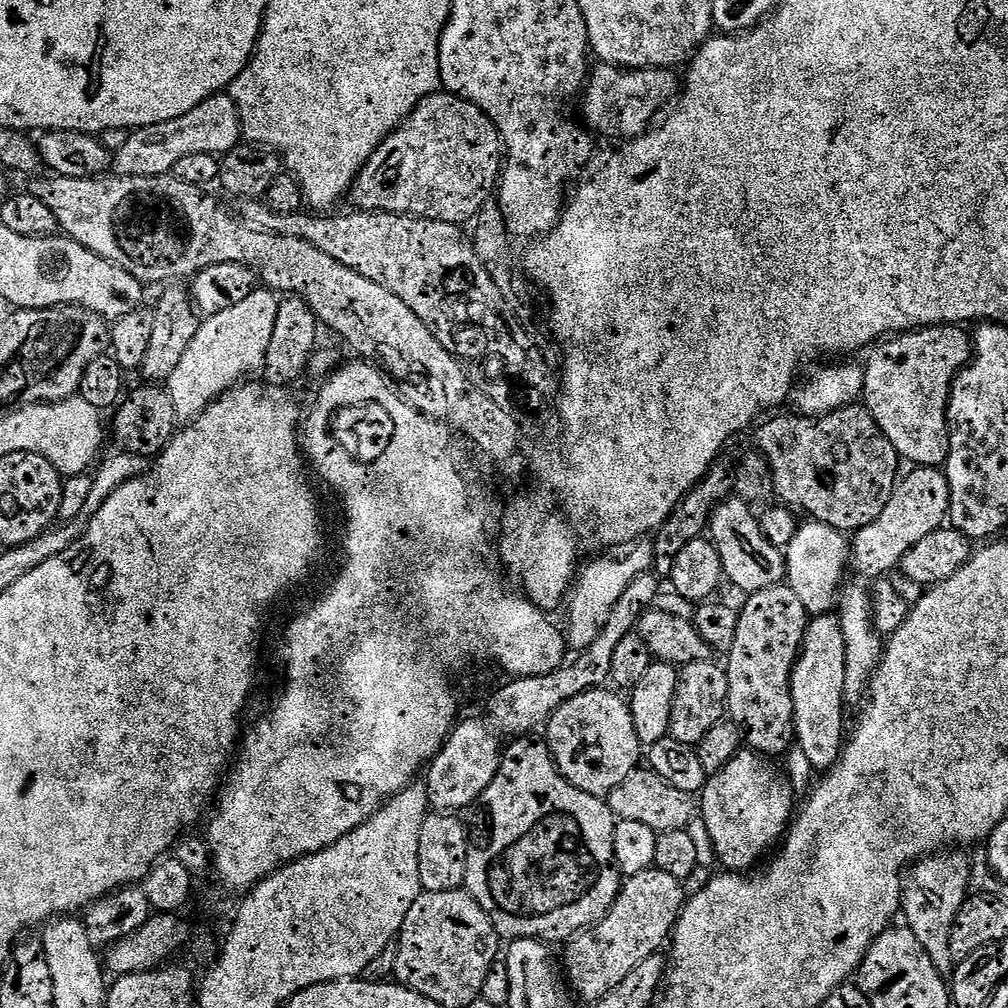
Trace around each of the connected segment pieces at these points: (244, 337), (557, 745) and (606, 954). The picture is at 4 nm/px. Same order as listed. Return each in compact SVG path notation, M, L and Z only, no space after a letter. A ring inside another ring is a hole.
M256 288L242 302L207 317L201 323L190 346L183 352L182 359L166 382L166 390L170 394L179 423L192 423L213 401L235 387L244 378L244 374L263 367L280 309L279 301L272 290Z
M607 687L591 688L575 700L557 708L546 725L546 743L552 761L578 790L591 796L607 798L641 763L642 743L635 728L631 707ZM572 728L580 728L572 736Z
M657 866L647 868L642 874L627 877L620 885L620 893L612 909L597 924L585 928L583 932L572 937L565 947L569 948L565 950L564 956L562 954L562 968L571 991L581 1001L582 999L585 1002L600 1000L610 994L642 961L657 955L661 951L660 947L663 944L665 947L669 943L672 929L675 928L676 920L686 903L686 891L684 892L683 886L685 885L680 878Z

